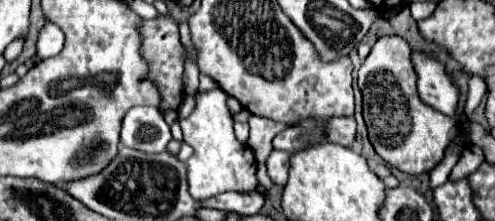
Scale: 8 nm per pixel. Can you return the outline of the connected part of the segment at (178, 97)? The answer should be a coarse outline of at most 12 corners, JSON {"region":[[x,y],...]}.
{"region":[[168,16],[142,20],[142,56],[162,94],[184,100],[184,48]]}

